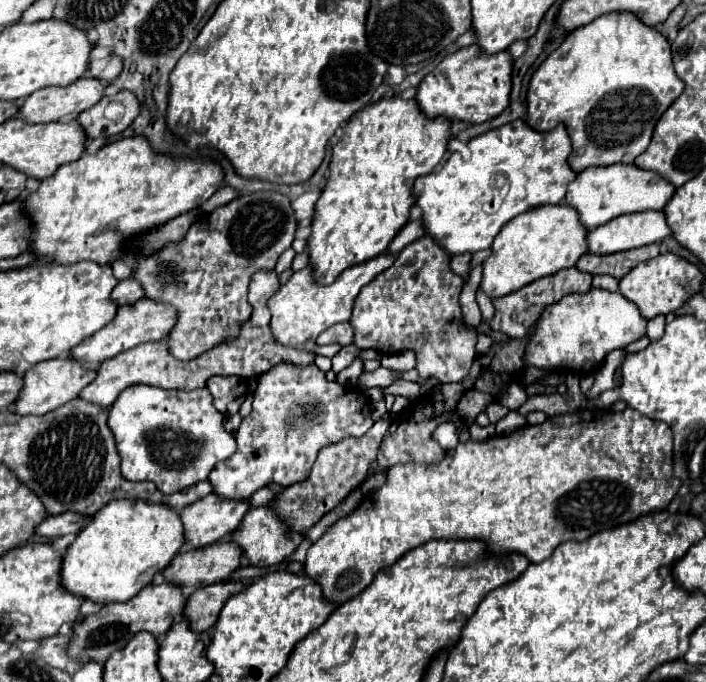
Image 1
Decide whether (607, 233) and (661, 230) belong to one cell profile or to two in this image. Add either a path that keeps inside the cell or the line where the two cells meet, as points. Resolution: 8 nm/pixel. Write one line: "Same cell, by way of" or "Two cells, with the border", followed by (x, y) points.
Same cell, by way of (606, 240)

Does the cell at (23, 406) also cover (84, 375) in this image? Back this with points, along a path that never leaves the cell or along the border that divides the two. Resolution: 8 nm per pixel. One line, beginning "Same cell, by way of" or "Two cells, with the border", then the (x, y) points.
Same cell, by way of (45, 393), (83, 382)

